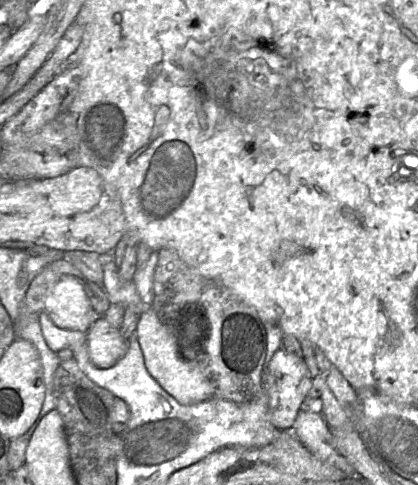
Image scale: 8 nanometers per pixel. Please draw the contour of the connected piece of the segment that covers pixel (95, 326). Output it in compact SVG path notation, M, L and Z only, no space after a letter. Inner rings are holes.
M99 316L86 332L91 362L98 368L114 366L127 352L128 342L120 330L111 326L104 316Z

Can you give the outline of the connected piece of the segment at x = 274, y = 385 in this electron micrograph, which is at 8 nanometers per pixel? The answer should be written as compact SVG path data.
M284 348L273 354L263 375L263 387L268 396L268 418L274 427L282 431L291 431L311 383L312 378L302 357Z

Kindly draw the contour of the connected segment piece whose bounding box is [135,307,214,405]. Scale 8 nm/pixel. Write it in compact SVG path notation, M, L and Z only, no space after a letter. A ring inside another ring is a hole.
M152 307L139 315L135 332L143 352L146 369L177 402L182 405L192 405L214 397L209 381L197 367L180 356L173 333L159 319Z

